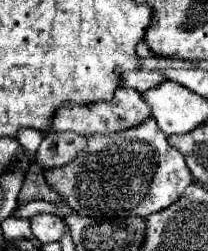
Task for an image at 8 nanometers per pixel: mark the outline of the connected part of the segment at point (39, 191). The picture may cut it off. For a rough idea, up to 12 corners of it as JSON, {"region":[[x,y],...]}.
{"region":[[30,165],[18,203],[34,199],[64,203],[44,179],[40,165]]}

